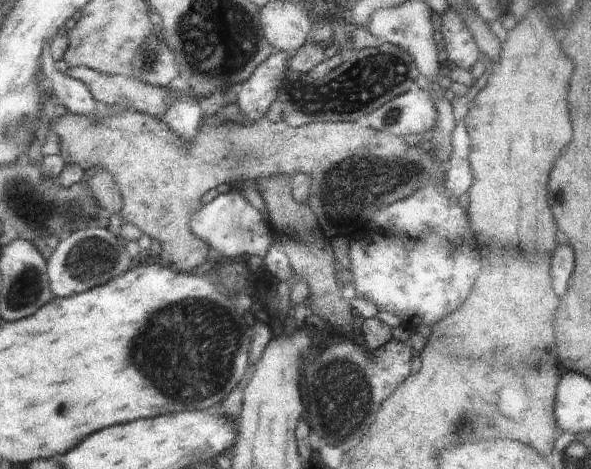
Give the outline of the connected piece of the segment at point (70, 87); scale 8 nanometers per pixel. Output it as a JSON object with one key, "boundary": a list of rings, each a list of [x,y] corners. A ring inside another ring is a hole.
{"boundary":[[[52,40],[45,41],[45,53],[41,57],[41,71],[44,79],[49,79],[52,93],[58,104],[63,105],[68,112],[86,116],[97,112],[99,105],[91,95],[89,88],[79,80],[68,78],[57,70],[51,53]]]}

